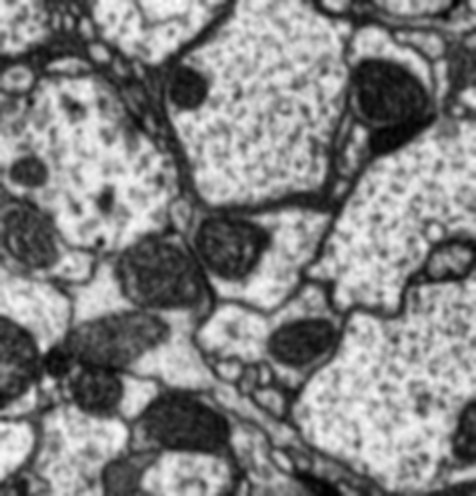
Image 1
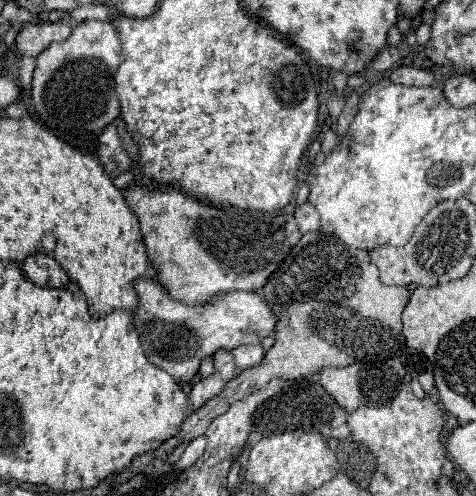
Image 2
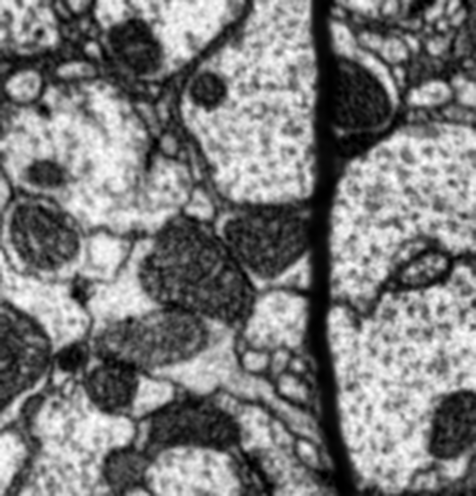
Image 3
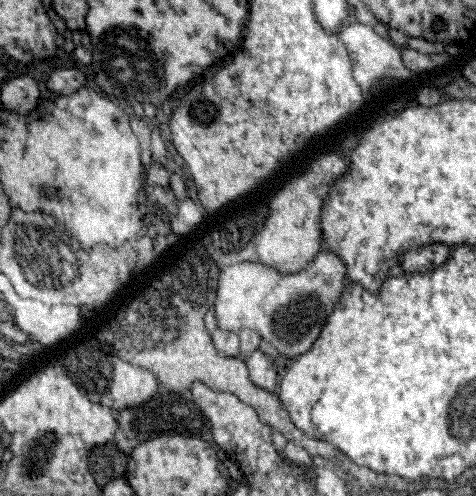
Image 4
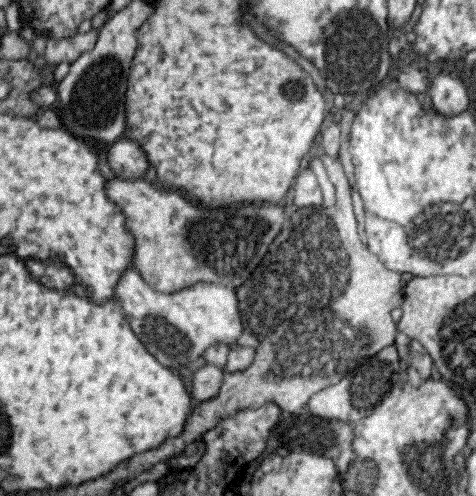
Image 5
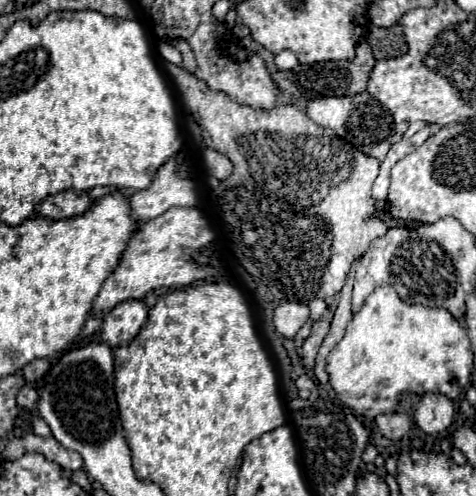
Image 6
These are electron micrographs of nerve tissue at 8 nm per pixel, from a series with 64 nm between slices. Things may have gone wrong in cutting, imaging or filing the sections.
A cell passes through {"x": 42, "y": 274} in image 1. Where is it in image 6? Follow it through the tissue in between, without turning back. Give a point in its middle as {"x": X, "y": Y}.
{"x": 434, "y": 263}

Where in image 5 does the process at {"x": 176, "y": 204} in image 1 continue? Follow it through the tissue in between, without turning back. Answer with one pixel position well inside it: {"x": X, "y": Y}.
{"x": 306, "y": 192}

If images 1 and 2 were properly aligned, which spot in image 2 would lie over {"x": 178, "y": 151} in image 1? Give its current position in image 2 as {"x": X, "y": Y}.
{"x": 304, "y": 160}

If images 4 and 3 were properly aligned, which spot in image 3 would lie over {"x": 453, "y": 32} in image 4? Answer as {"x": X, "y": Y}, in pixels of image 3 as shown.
{"x": 403, "y": 14}

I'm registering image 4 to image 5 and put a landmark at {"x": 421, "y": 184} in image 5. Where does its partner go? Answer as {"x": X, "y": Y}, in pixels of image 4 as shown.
{"x": 61, "y": 191}

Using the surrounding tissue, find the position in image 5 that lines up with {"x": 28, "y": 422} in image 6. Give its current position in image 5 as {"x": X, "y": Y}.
{"x": 55, "y": 74}

